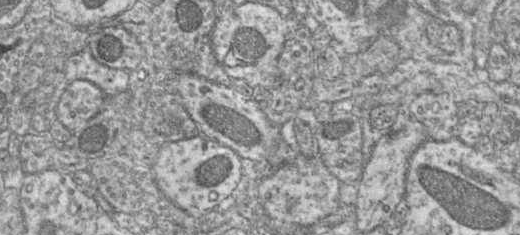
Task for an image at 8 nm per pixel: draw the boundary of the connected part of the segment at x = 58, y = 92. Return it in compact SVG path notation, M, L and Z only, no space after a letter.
M85 49L66 59L64 73L60 81L54 84L54 93L48 102L52 108L56 109L63 92L75 80L87 80L95 84L106 96L129 89L129 71L101 64Z

